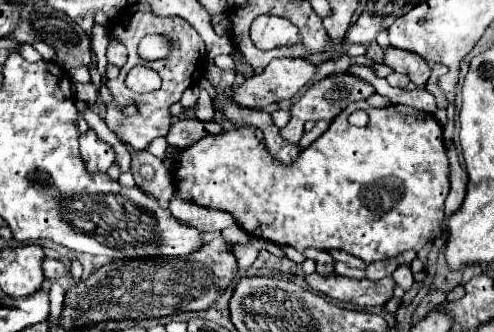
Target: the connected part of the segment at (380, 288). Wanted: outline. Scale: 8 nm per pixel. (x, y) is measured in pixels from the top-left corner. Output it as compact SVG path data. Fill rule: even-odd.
M317 273L307 275L305 281L337 299L337 301L349 301L361 307L383 307L391 297L393 297L393 277L385 277L379 281L369 281L369 279L351 279L351 277L341 277L341 275L329 275L329 277L321 277Z

